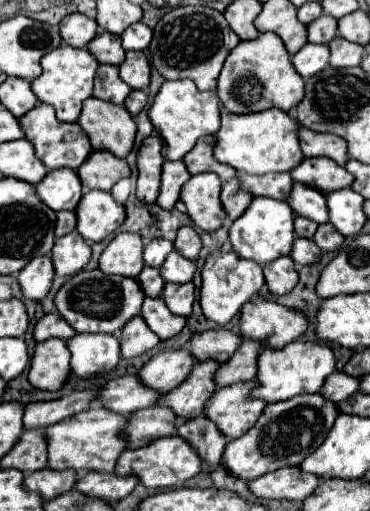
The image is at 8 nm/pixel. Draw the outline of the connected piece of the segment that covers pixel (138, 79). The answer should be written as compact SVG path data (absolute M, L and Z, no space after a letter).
M127 51L125 61L119 65L121 79L133 89L147 89L151 83L151 63L143 51Z

